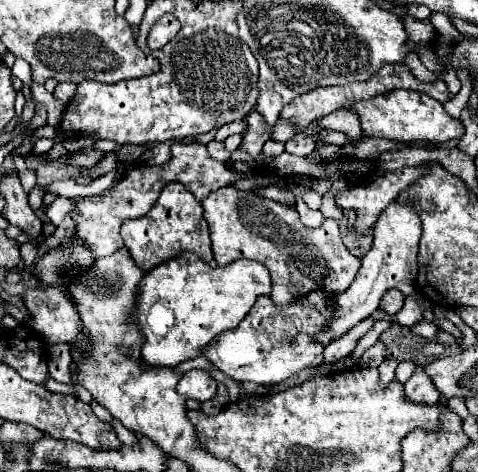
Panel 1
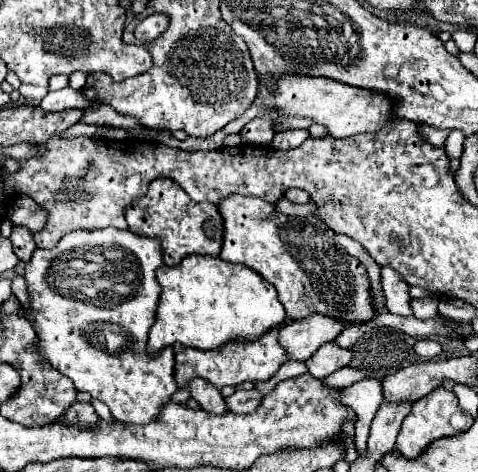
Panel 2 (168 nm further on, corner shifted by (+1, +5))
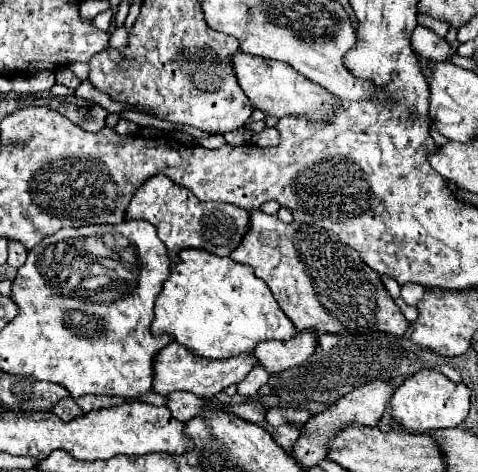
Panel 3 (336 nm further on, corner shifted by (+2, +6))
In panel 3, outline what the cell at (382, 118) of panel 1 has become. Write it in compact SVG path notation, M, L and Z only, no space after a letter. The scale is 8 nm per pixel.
M237 51L229 61L237 75L237 83L241 85L241 91L247 95L247 99L251 101L255 109L261 109L267 115L277 117L277 119L285 115L305 115L315 121L329 121L333 117L333 109L335 109L333 103L337 99L329 91L319 87L317 83L309 81L307 77L291 69L289 65L255 57L255 55L247 55L241 51Z

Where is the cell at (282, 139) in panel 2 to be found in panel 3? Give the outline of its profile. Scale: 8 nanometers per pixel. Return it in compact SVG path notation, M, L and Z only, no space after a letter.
M265 127L263 131L259 131L251 137L251 143L261 145L261 147L273 147L273 145L279 143L279 133L273 127Z

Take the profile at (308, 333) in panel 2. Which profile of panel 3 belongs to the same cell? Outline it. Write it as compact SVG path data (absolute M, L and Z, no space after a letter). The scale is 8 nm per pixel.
M315 331L297 333L289 341L263 341L251 351L257 363L267 373L281 373L289 367L301 365L315 351Z

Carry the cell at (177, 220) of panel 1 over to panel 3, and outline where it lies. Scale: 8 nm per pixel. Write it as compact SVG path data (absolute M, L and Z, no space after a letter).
M153 175L149 177L149 181L145 181L137 189L137 193L133 195L129 203L127 217L145 219L153 223L171 259L177 259L179 251L187 247L205 249L219 257L231 255L233 249L237 249L237 243L241 243L245 233L249 231L249 211L247 209L241 209L229 203L211 203L211 201L201 203L189 189L173 183L165 175Z

